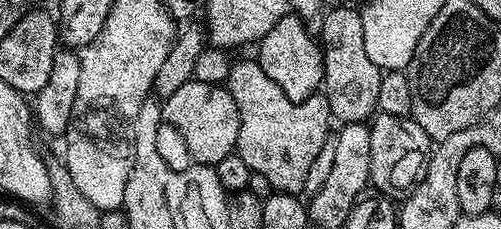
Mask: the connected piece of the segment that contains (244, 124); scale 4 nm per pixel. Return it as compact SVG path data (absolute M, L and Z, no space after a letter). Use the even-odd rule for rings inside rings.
M236 60L227 76L225 87L237 103L239 130L235 152L249 163L252 173L265 175L272 190L280 193L302 194L307 188L309 166L332 132L333 118L327 100L316 103L296 103L261 71L258 60Z

